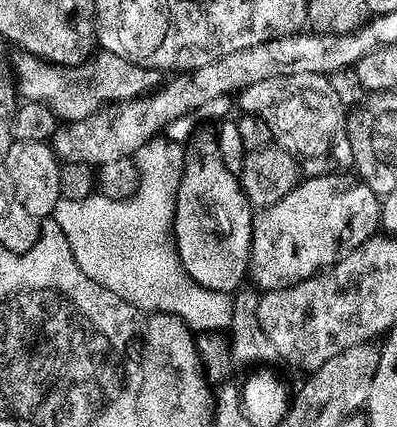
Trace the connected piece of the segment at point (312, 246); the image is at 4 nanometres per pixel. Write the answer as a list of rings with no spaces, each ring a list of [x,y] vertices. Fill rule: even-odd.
[[[334,173],[331,175],[314,175],[305,177],[298,182],[297,186],[291,189],[291,193],[287,193],[287,197],[283,197],[279,201],[275,201],[275,205],[260,208],[253,216],[253,232],[249,241],[249,264],[247,266],[248,282],[253,282],[258,287],[258,292],[264,293],[274,291],[275,289],[283,289],[295,285],[299,281],[303,281],[307,277],[317,274],[325,267],[329,267],[332,263],[337,262],[341,256],[346,255],[351,249],[355,249],[359,245],[363,245],[363,241],[367,241],[371,236],[378,234],[379,224],[381,221],[381,199],[373,190],[371,190],[360,177],[354,177],[352,174],[341,175],[342,173]]]

